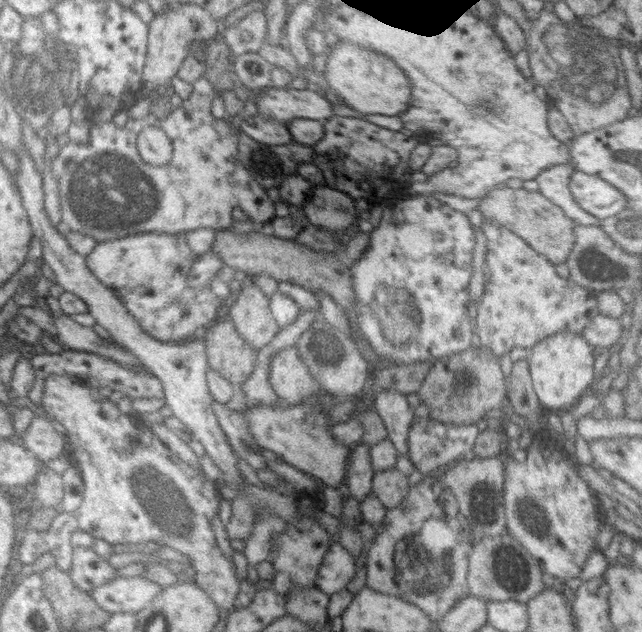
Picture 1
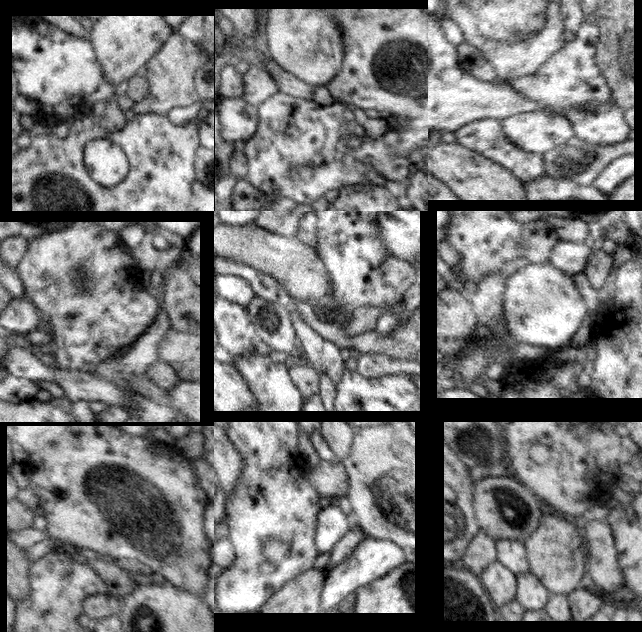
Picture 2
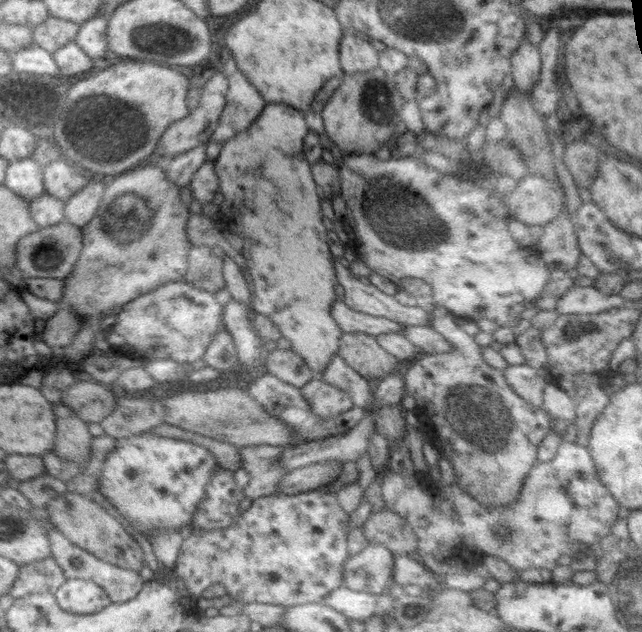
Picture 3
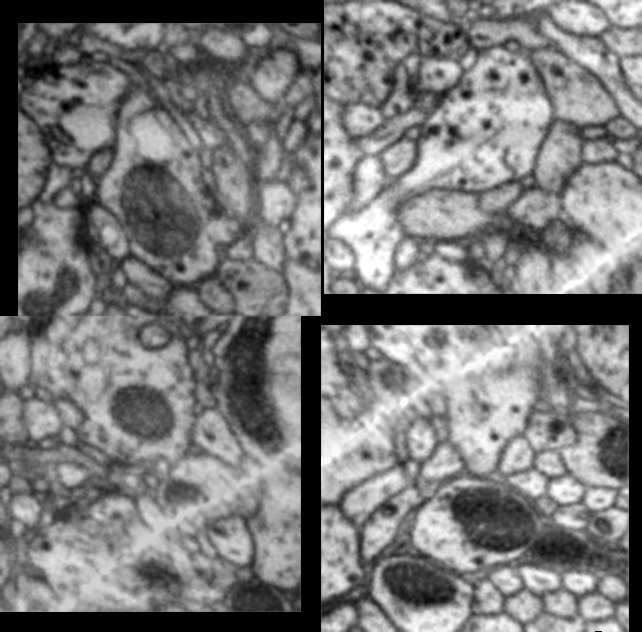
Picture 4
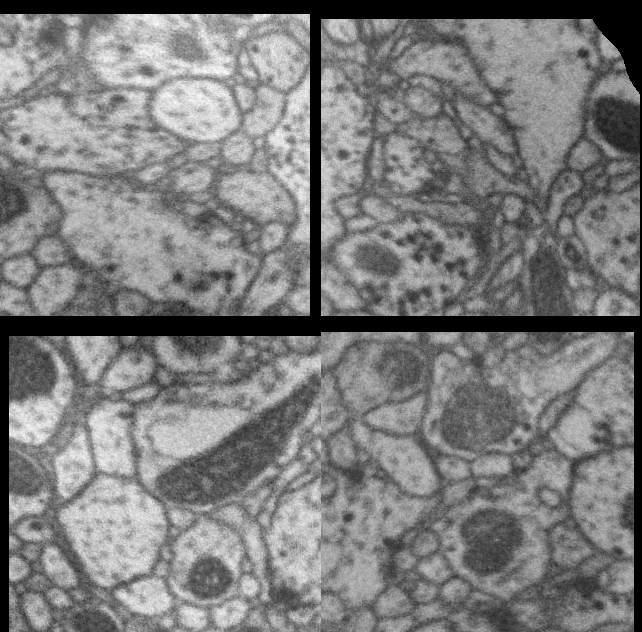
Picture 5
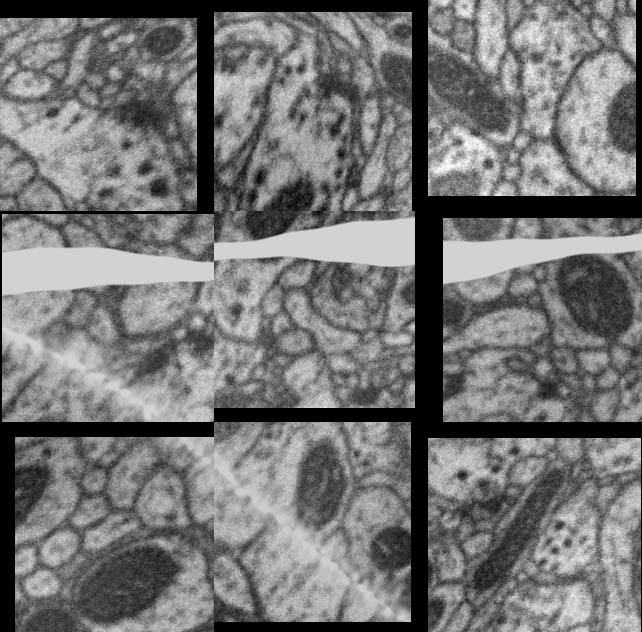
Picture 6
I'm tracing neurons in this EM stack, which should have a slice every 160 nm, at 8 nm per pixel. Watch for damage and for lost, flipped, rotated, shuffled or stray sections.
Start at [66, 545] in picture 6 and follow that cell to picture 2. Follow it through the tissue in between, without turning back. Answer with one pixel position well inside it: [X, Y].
[531, 593]

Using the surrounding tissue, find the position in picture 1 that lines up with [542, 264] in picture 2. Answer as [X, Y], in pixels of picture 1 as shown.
[571, 327]

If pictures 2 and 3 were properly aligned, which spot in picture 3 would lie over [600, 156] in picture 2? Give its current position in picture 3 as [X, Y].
[25, 580]

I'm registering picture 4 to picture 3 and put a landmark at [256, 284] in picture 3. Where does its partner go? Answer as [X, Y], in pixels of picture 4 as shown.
[339, 359]

